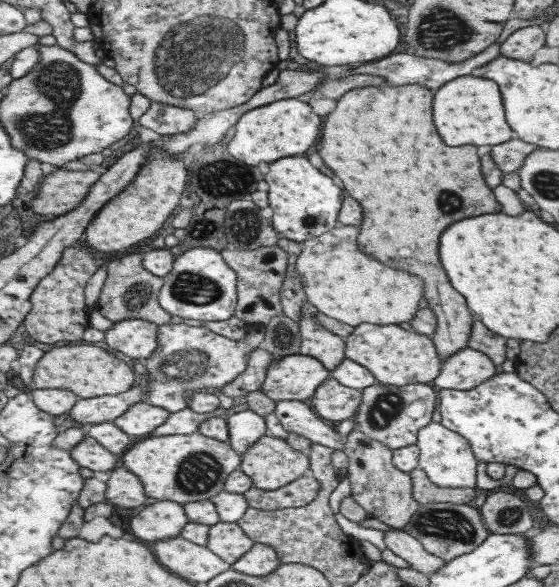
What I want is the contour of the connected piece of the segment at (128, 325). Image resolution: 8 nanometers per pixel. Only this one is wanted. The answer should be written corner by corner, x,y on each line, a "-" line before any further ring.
124,319
112,322
104,331
108,350
120,351
132,359
146,359
156,349
158,326
150,321

